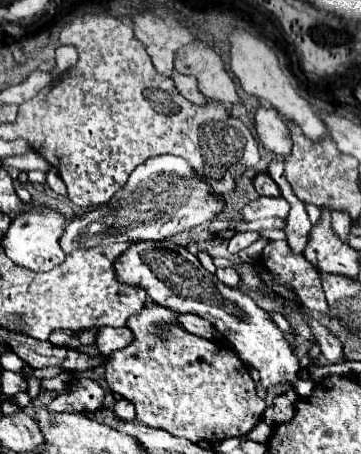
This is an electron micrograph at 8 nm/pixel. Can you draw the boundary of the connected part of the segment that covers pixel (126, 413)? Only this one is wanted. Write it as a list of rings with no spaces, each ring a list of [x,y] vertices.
[[[119,399],[115,403],[115,413],[123,421],[135,421],[135,407],[131,403],[127,403],[127,399]]]

